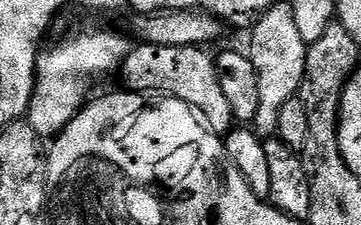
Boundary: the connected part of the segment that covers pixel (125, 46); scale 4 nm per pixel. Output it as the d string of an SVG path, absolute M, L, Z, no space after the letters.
M92 29L54 46L49 53L48 50L41 52L36 59L36 89L26 114L28 124L38 131L41 139L55 139L70 122L81 116L93 92L92 84L99 77L111 78L132 52L134 45L129 41L108 29Z

